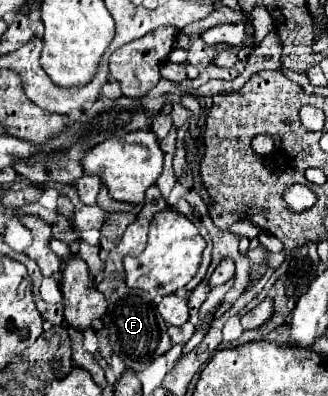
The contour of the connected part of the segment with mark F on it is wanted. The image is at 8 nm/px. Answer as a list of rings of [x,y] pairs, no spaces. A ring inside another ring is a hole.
[[[150,186],[146,190],[146,202],[138,214],[138,218],[134,220],[134,224],[130,224],[120,240],[120,244],[116,248],[110,250],[106,264],[104,264],[104,280],[96,286],[110,302],[106,318],[104,318],[104,328],[108,332],[108,340],[112,344],[112,350],[124,360],[124,364],[136,372],[144,370],[148,364],[152,364],[158,356],[166,354],[168,348],[172,346],[170,338],[168,338],[168,326],[162,320],[162,316],[158,318],[158,312],[154,314],[154,304],[150,300],[144,300],[144,296],[130,300],[130,290],[124,284],[124,268],[122,268],[122,258],[132,254],[138,256],[144,246],[146,246],[146,236],[148,236],[148,224],[152,220],[152,216],[160,210],[166,210],[168,204],[164,200],[164,196],[160,194],[158,186]],[[156,326],[156,328],[154,328]]]

